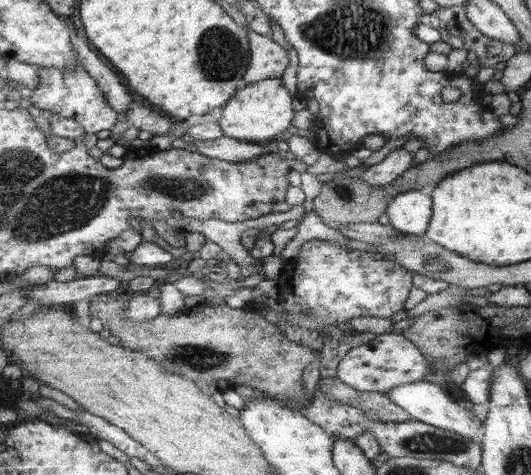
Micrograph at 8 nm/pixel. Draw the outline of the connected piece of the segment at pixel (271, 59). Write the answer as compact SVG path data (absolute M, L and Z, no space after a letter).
M250 30L248 39L250 40L252 61L243 81L240 86L237 86L238 90L265 79L281 78L289 67L287 48L281 47L277 41L270 39L269 35Z

